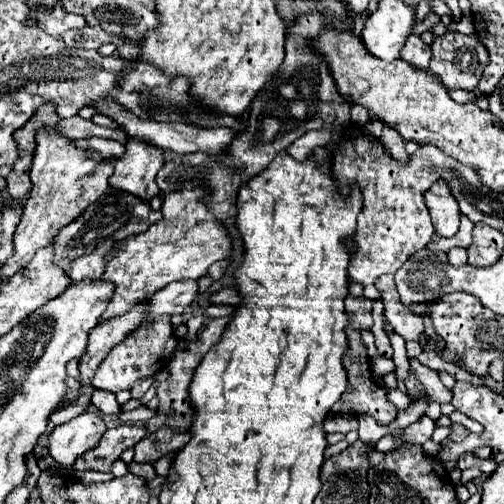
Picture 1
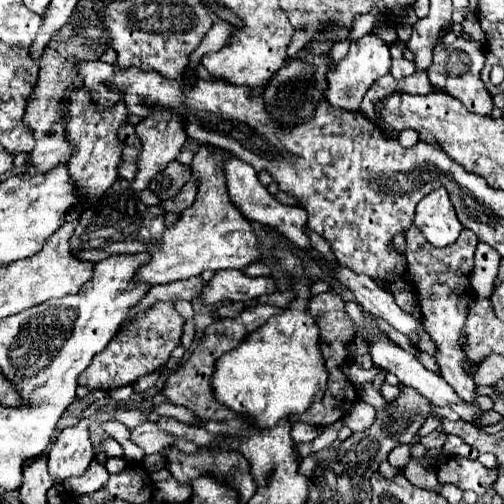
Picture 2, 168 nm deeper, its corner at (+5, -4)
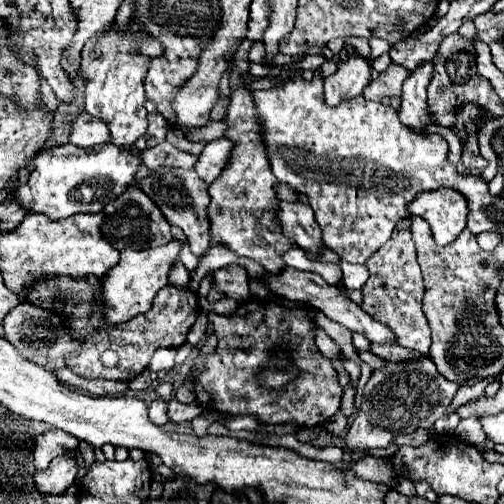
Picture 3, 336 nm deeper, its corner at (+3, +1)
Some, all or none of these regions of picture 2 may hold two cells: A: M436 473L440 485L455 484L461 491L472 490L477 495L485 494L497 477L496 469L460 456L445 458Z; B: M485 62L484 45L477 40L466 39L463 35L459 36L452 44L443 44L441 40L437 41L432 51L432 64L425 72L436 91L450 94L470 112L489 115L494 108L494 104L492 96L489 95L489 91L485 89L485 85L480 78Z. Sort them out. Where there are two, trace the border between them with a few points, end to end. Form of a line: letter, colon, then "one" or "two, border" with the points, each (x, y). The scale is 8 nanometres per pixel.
A: one
B: one

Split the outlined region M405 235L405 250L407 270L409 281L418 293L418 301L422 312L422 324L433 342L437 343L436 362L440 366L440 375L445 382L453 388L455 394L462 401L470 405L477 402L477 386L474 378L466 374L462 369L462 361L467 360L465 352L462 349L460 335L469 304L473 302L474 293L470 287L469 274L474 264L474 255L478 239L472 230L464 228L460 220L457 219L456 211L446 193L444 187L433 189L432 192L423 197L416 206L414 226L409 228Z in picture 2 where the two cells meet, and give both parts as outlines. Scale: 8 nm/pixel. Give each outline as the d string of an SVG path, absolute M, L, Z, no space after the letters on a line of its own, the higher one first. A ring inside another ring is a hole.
M444 187L433 189L420 200L416 206L414 225L436 248L449 246L464 230Z
M411 226L405 235L405 250L409 281L418 293L422 312L422 324L433 342L437 343L436 362L440 366L440 375L453 388L462 401L470 405L477 402L477 386L474 378L462 369L462 361L467 360L462 349L460 335L469 304L473 302L474 293L470 287L469 274L474 264L474 255L478 239L472 230L464 228L455 242L436 248L423 236L417 226Z

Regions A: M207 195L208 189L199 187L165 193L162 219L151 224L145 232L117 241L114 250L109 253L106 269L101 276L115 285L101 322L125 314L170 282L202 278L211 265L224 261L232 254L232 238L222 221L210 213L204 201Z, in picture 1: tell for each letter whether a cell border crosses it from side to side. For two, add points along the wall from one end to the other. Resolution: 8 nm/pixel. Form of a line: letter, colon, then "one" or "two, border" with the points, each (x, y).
A: one

